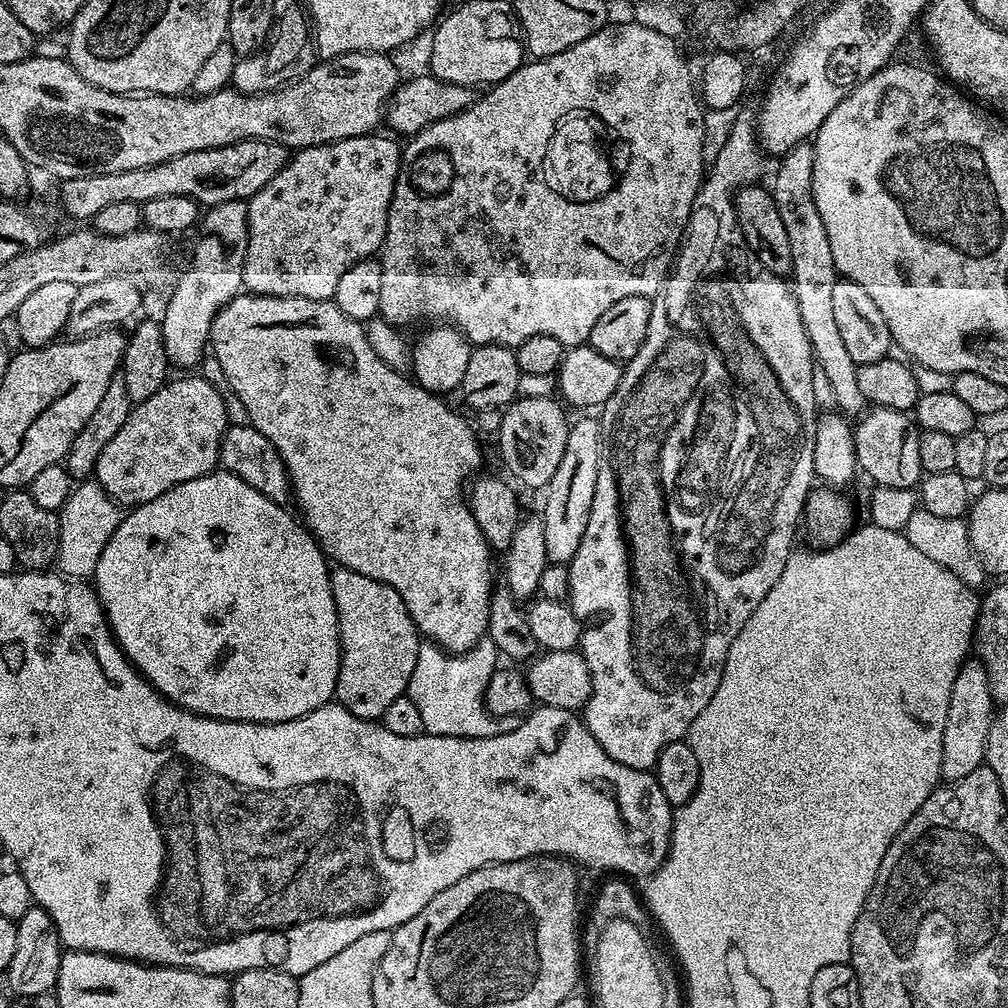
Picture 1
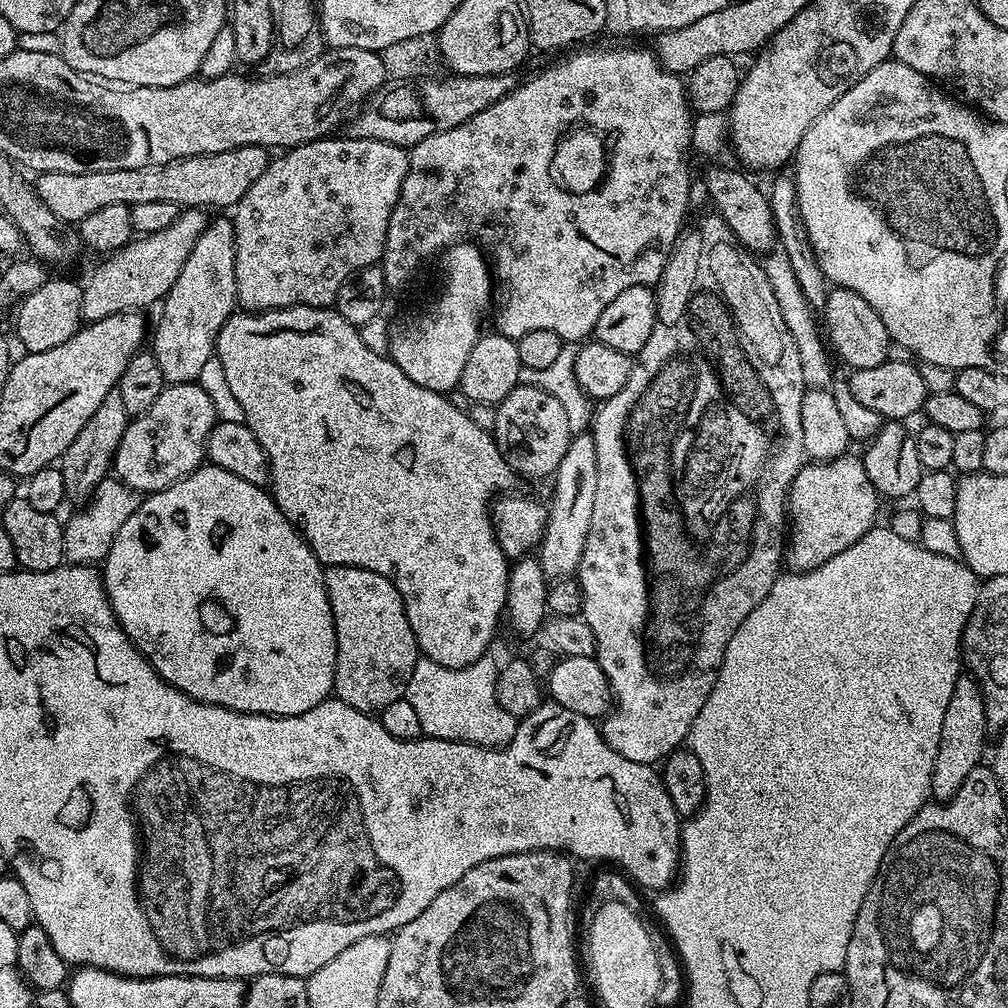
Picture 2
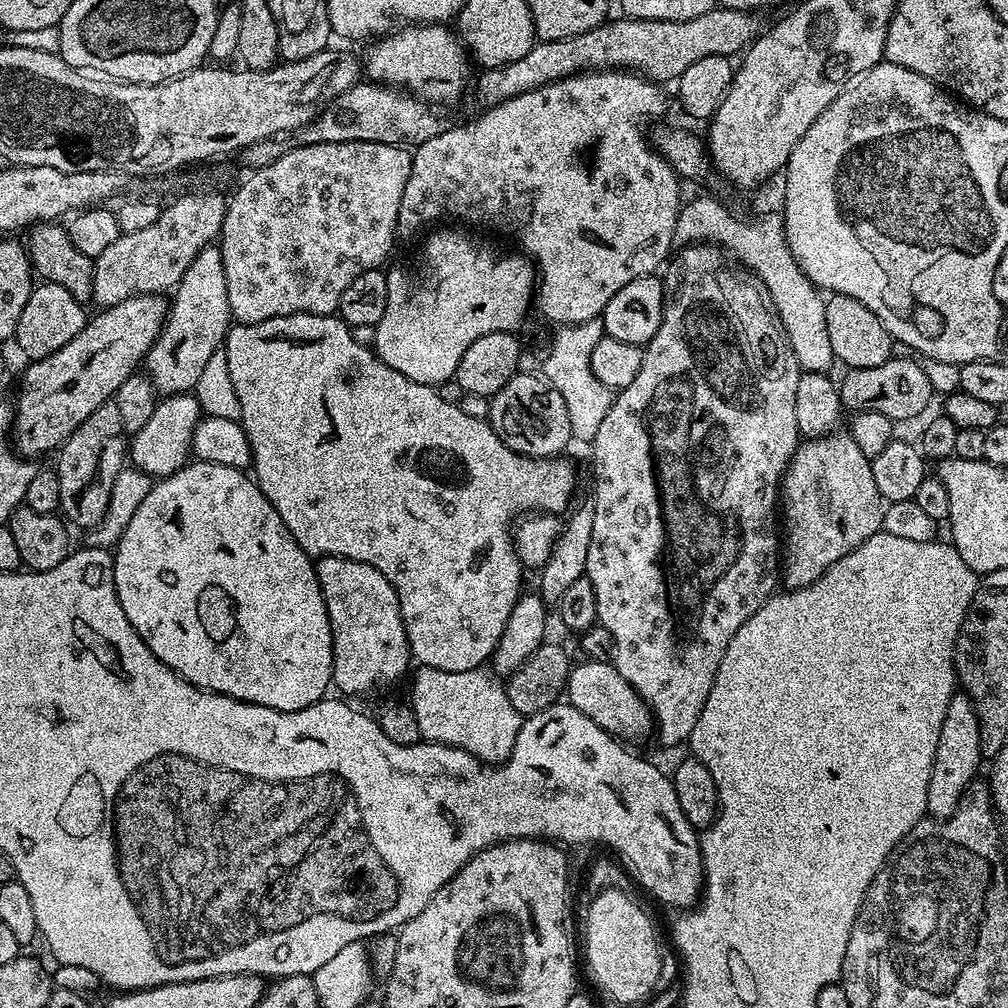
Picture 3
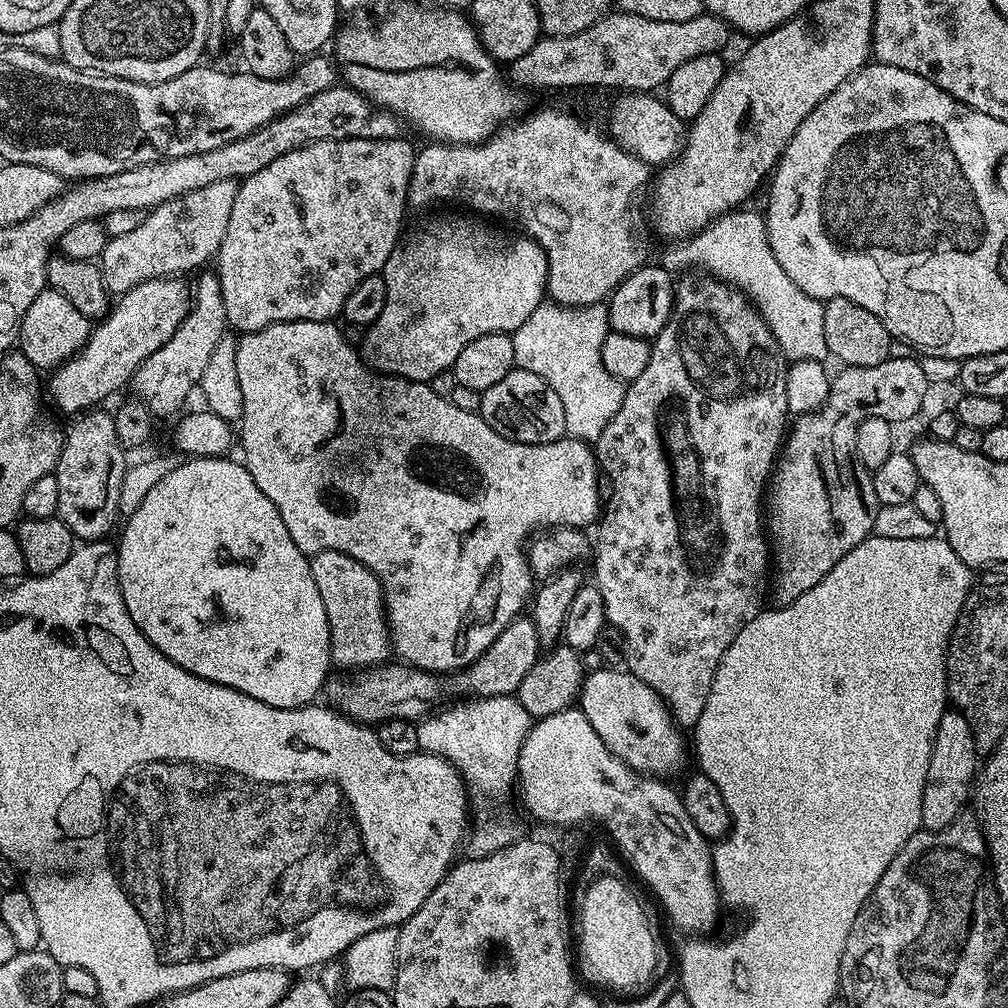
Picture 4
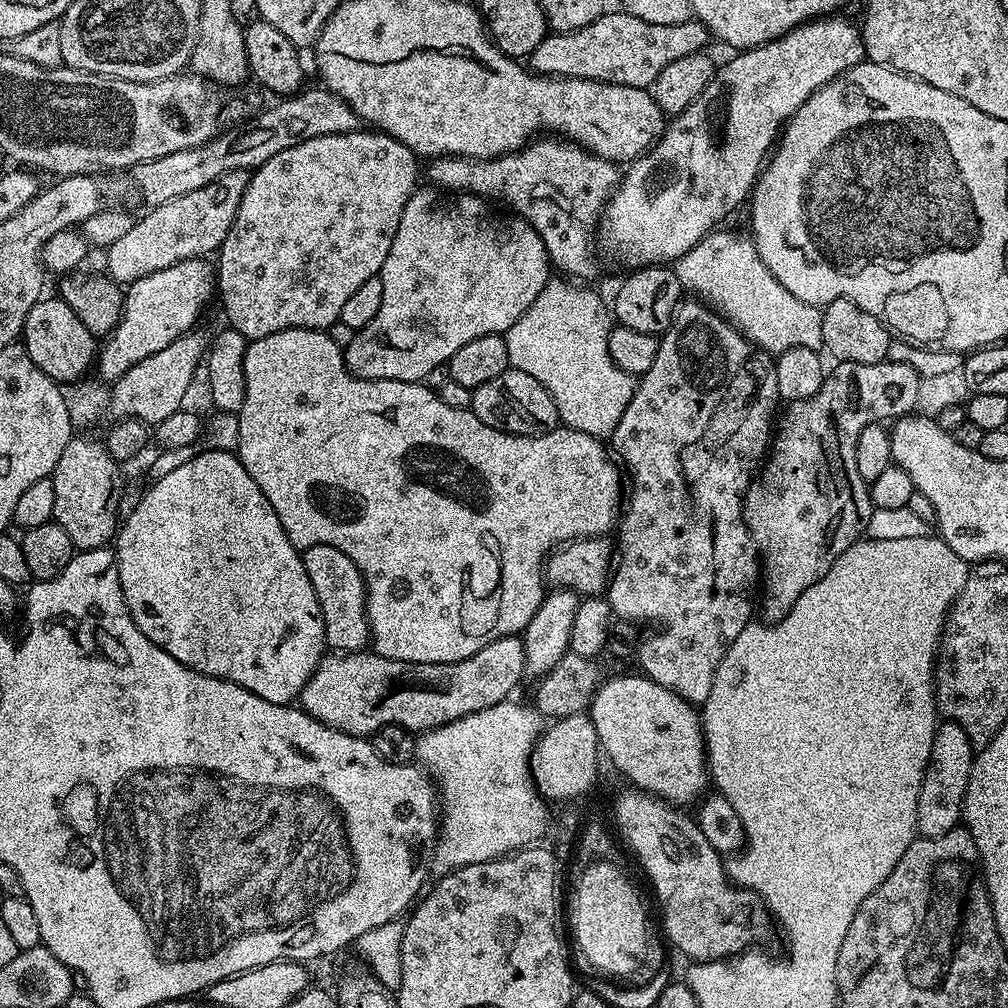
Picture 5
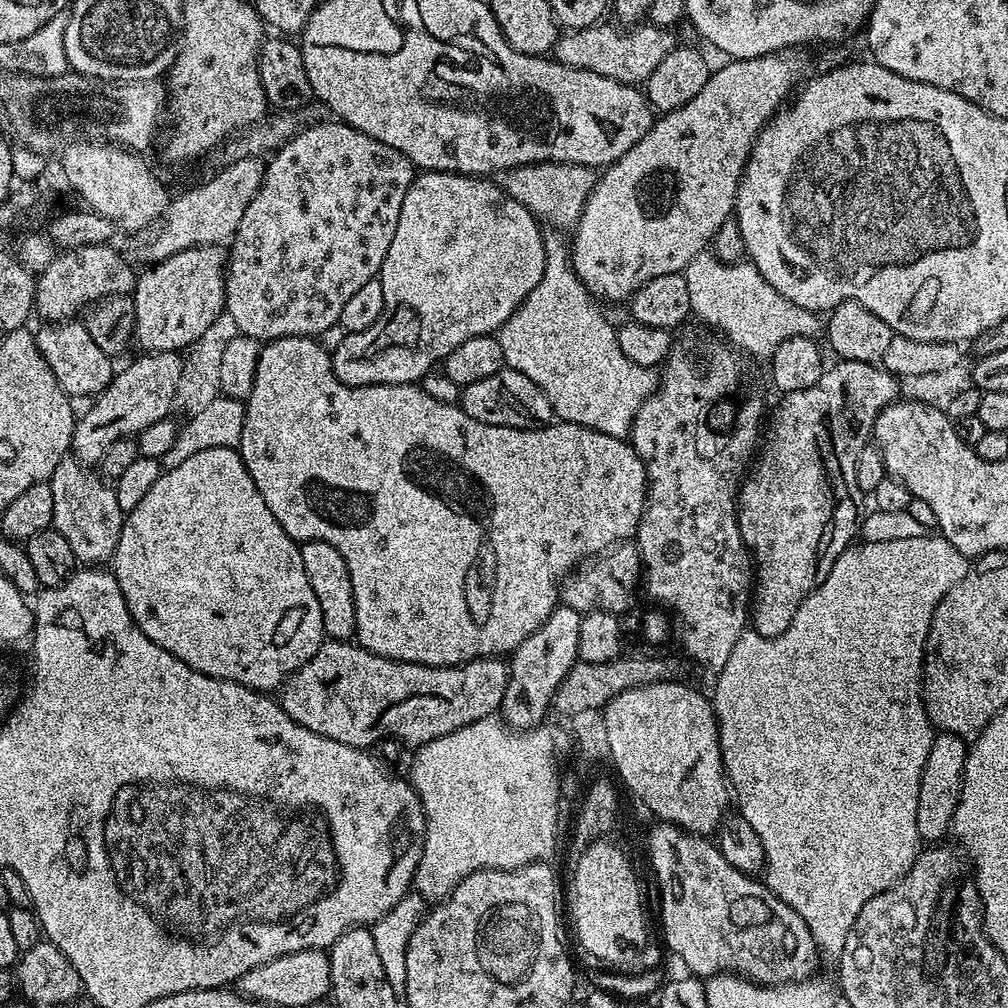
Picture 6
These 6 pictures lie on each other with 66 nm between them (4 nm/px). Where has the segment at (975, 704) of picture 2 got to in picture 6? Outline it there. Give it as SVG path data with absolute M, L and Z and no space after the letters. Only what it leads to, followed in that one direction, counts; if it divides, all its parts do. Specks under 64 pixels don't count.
M937 731L932 737L930 754L926 754L926 766L918 786L918 814L916 825L921 841L940 842L949 835L954 810L958 806L960 787L964 777L964 763L968 757L969 745L961 736Z

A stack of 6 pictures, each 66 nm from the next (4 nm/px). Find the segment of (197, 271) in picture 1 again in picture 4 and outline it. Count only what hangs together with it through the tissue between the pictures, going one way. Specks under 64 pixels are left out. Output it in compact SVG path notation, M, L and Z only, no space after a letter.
M204 270L196 278L188 317L184 319L182 326L178 326L178 330L174 330L174 336L170 338L170 342L166 342L166 346L154 350L150 358L142 361L130 381L130 388L136 391L133 392L135 399L141 400L156 418L168 416L171 412L179 413L185 407L183 404L187 402L188 395L197 391L214 346L226 335L226 310L222 306L220 277L215 271Z

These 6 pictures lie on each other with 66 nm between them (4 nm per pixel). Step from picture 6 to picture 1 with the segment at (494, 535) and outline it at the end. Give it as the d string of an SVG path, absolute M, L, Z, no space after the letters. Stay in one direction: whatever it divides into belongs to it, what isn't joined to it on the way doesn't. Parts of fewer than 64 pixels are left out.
M251 294L235 296L230 303L218 310L214 318L210 352L222 366L224 384L232 387L231 395L236 396L246 408L248 423L262 434L266 434L266 438L270 438L270 442L278 450L288 471L288 483L294 504L296 500L303 523L324 551L325 557L333 561L336 559L337 565L354 570L358 574L366 574L366 578L374 578L398 590L402 602L406 602L406 610L410 610L410 618L416 624L416 631L436 647L453 654L468 652L471 648L477 647L485 639L488 631L488 607L494 580L492 580L493 553L482 530L478 530L478 522L474 522L472 512L468 509L465 489L460 489L464 479L466 484L469 477L481 471L480 444L476 441L478 436L473 425L469 421L468 425L454 409L447 408L440 401L443 399L439 395L428 392L421 384L416 383L415 379L408 377L407 380L403 371L392 368L382 358L378 358L378 354L374 354L368 341L365 325L342 314L342 310L338 310L338 306L332 300Z

